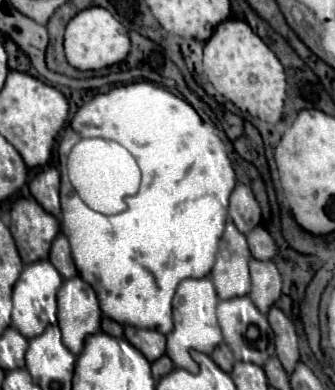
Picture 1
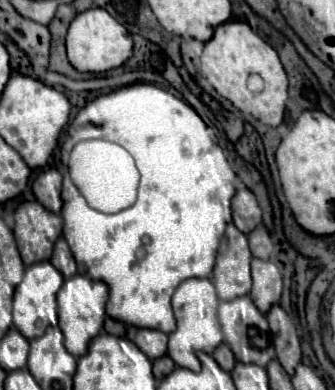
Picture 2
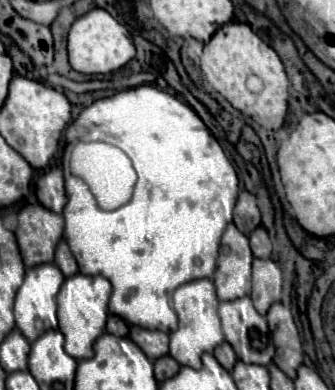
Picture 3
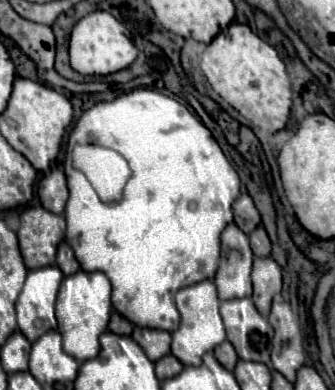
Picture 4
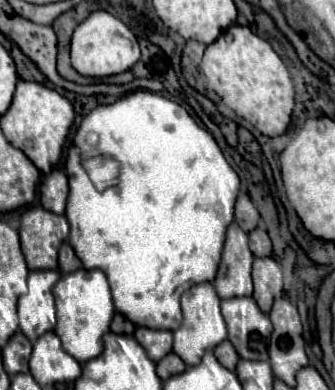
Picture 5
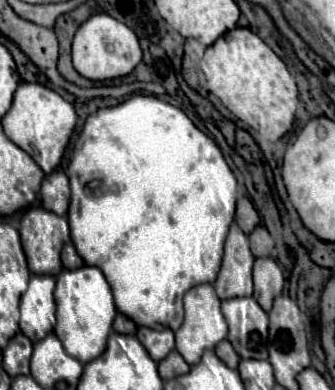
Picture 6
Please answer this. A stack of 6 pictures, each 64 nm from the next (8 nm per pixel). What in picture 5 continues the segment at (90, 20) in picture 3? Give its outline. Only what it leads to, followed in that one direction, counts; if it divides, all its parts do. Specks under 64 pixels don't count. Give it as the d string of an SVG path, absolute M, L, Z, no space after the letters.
M104 10L92 12L84 22L78 24L70 46L72 46L70 56L72 56L74 70L90 78L104 78L104 76L128 72L140 60L140 48L136 36L122 20L118 20L116 16Z

